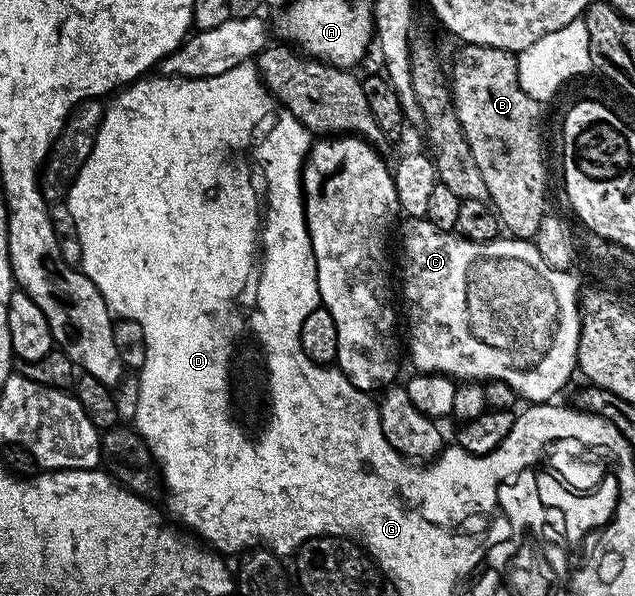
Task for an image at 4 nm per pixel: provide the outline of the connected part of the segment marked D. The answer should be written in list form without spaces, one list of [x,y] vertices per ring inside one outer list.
[[[252,61],[244,62],[235,68],[231,68],[231,72],[223,72],[223,76],[211,76],[210,78],[153,77],[142,77],[140,80],[131,82],[128,86],[118,89],[112,95],[111,101],[113,103],[110,106],[106,105],[101,115],[101,125],[97,127],[97,135],[95,136],[95,144],[91,148],[91,156],[87,156],[87,164],[83,164],[79,176],[73,181],[73,185],[69,187],[67,195],[67,205],[71,216],[75,220],[75,228],[77,229],[79,244],[81,245],[81,261],[79,263],[81,273],[89,277],[91,284],[95,284],[95,288],[99,288],[99,292],[107,304],[110,315],[116,316],[118,319],[129,318],[131,321],[137,321],[143,328],[143,336],[145,337],[145,362],[139,369],[141,379],[137,382],[137,407],[133,410],[134,424],[132,423],[132,425],[135,427],[141,441],[149,449],[152,461],[156,465],[157,462],[161,465],[159,474],[163,479],[163,486],[166,486],[173,493],[169,498],[170,508],[191,529],[198,530],[210,542],[206,543],[214,551],[225,552],[221,550],[237,550],[240,546],[247,545],[248,542],[257,542],[253,544],[260,544],[262,547],[277,552],[280,551],[281,538],[294,538],[294,543],[300,544],[309,538],[319,538],[328,535],[330,532],[340,531],[341,518],[337,516],[333,518],[333,509],[337,506],[336,490],[341,489],[341,494],[345,498],[356,499],[360,495],[361,477],[359,476],[359,468],[361,467],[361,457],[359,457],[359,452],[361,449],[355,439],[360,430],[366,434],[372,426],[378,425],[379,406],[374,399],[373,402],[369,399],[372,397],[366,391],[357,390],[355,387],[349,385],[347,378],[341,376],[338,371],[335,371],[332,365],[320,366],[317,362],[312,362],[299,344],[299,332],[303,328],[303,320],[307,320],[307,316],[311,316],[311,312],[315,312],[319,308],[321,301],[319,284],[317,283],[315,256],[313,255],[311,240],[307,232],[307,224],[305,223],[305,195],[301,189],[301,171],[305,168],[305,160],[309,157],[311,149],[309,129],[299,120],[295,120],[295,116],[291,116],[291,112],[285,109],[277,101],[276,97],[266,89],[263,85],[263,79]]]

